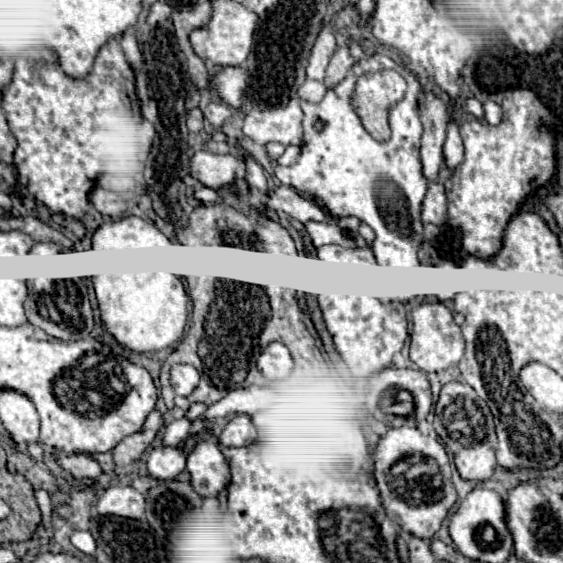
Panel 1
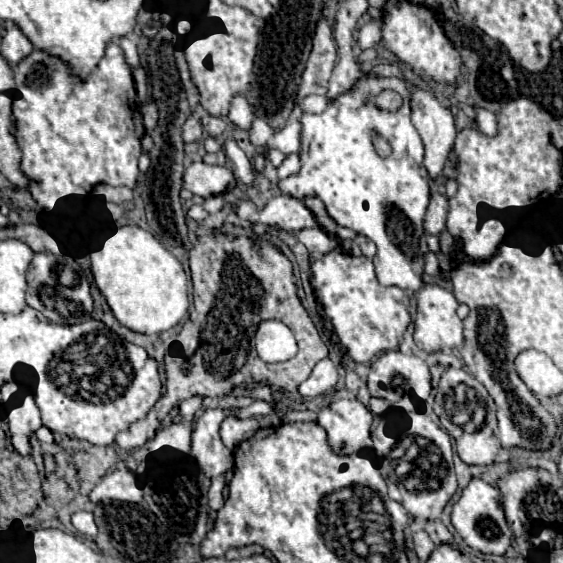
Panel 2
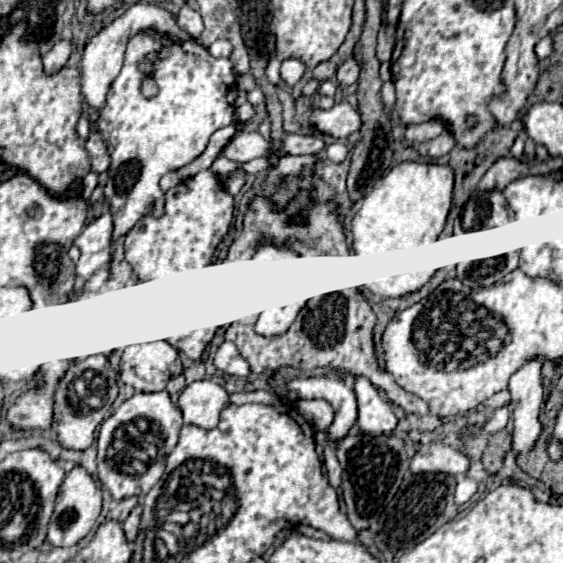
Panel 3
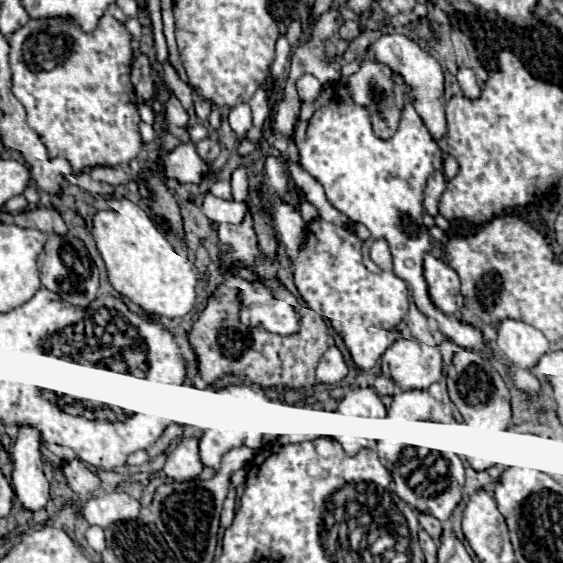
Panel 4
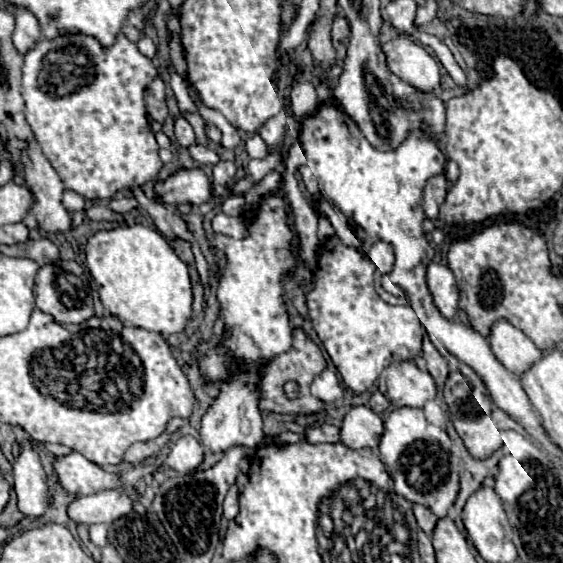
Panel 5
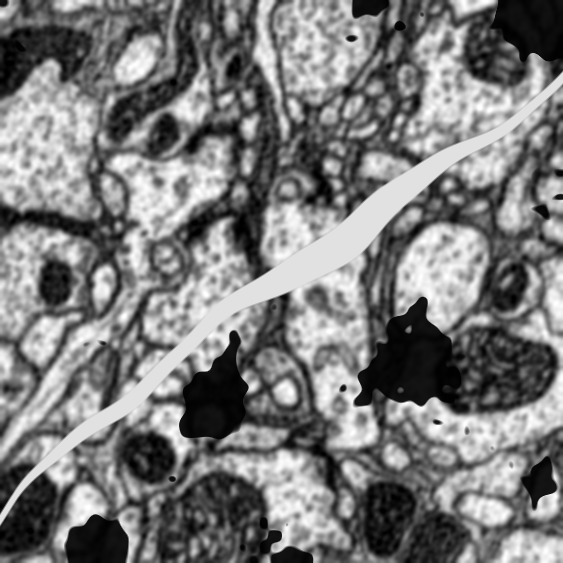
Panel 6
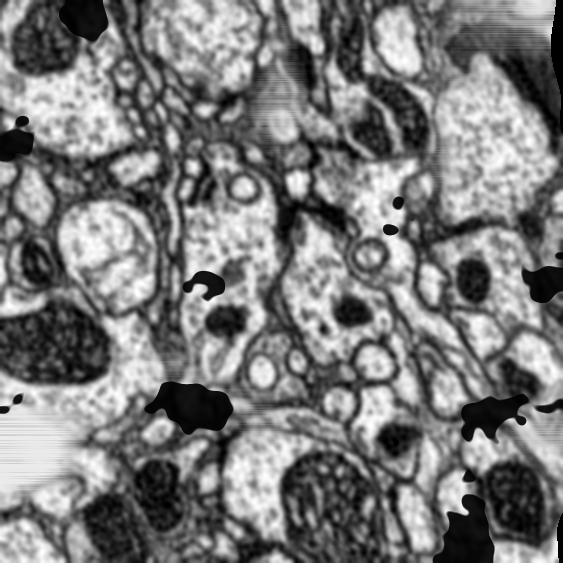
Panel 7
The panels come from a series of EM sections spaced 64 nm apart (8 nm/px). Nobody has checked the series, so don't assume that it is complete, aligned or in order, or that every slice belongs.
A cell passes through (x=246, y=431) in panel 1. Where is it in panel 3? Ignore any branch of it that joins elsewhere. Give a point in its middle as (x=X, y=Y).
(x=317, y=411)

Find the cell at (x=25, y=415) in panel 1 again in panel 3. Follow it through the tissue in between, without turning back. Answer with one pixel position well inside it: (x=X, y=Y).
(x=524, y=384)

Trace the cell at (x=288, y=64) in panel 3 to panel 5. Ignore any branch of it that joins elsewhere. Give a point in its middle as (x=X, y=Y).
(x=258, y=150)

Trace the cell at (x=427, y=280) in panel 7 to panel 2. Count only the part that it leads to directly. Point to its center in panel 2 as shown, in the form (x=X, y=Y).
(x=437, y=327)

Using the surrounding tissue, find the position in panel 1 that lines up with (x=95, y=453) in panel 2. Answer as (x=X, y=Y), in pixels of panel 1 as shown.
(x=94, y=470)

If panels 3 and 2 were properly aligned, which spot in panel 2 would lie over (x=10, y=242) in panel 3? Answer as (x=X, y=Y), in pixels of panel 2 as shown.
(x=528, y=300)

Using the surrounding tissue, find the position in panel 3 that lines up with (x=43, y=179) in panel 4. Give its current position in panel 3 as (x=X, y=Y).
(x=504, y=125)

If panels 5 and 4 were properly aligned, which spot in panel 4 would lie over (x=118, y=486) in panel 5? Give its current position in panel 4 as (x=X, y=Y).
(x=117, y=491)

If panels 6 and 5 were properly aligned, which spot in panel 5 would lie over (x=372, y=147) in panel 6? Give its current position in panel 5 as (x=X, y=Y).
(x=189, y=168)

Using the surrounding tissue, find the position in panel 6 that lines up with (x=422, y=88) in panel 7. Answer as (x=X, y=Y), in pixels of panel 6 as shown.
(x=112, y=91)

